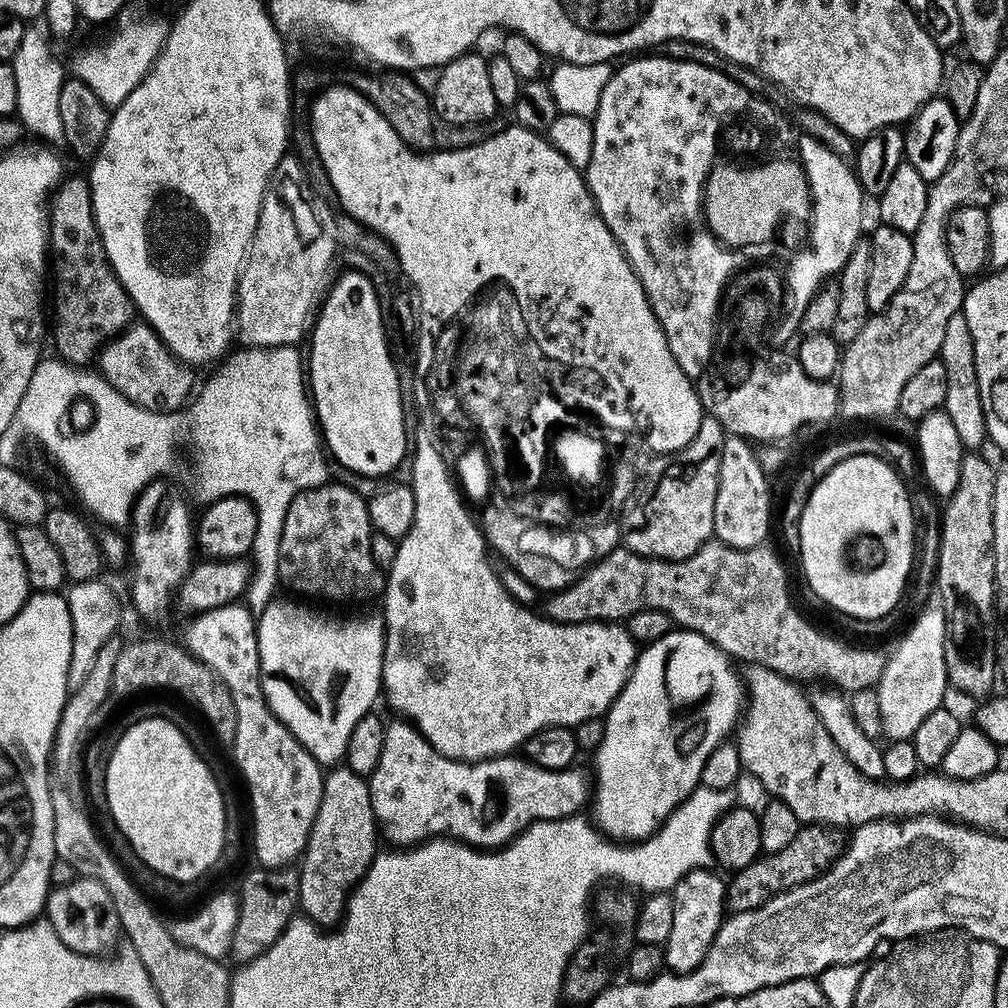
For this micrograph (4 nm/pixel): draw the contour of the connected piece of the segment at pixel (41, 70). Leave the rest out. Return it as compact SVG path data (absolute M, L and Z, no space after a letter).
M36 26L27 27L22 36L22 43L18 48L18 52L15 58L10 62L15 74L15 81L17 83L17 91L24 92L24 88L20 88L20 80L24 80L24 76L32 76L32 84L28 84L28 108L24 108L24 104L18 104L16 107L15 115L18 121L21 123L21 127L28 133L28 131L44 140L48 144L63 143L64 135L62 134L62 118L58 113L58 94L60 93L61 86L64 81L64 74L62 74L61 66L54 60L52 60L52 52L50 46L51 41L47 38L47 35L41 30L41 32L32 28Z

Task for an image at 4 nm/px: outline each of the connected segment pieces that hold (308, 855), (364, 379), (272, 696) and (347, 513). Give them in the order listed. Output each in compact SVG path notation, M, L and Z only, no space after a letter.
M347 766L333 767L324 777L322 802L298 864L299 911L321 929L328 930L339 925L352 889L378 855L376 840L378 829L367 779L354 774L354 770Z
M360 272L346 273L330 288L328 297L327 292L323 297L324 309L320 317L318 312L310 332L310 396L314 401L314 416L323 443L330 456L332 451L339 467L362 476L387 477L409 451L410 436L408 440L404 429L406 413L399 401L401 377L388 351L380 300L375 286Z
M280 599L267 604L256 621L264 697L272 713L321 766L339 765L358 718L373 711L372 703L382 692L383 619L376 615L339 620L296 608L295 599Z
M325 482L318 488L305 488L290 502L286 522L282 526L282 542L278 550L280 584L297 597L313 596L316 600L356 600L359 596L379 597L384 591L386 576L370 554L374 529L368 513L368 500L345 485Z

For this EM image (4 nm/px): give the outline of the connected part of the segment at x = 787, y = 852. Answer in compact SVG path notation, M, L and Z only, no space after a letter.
M804 824L791 842L782 850L761 854L727 881L729 913L752 912L773 900L778 894L797 888L828 871L846 847L846 836L841 829L830 824Z

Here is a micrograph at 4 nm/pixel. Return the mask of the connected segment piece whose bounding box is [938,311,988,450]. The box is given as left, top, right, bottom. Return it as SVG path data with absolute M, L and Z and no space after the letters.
M963 311L956 312L954 318L946 322L946 334L942 334L938 359L946 366L946 402L942 410L950 422L954 422L954 430L958 430L958 438L965 449L983 449L983 444L988 440L988 431L978 390L978 370L974 366L974 338L970 338L970 326L966 326Z

